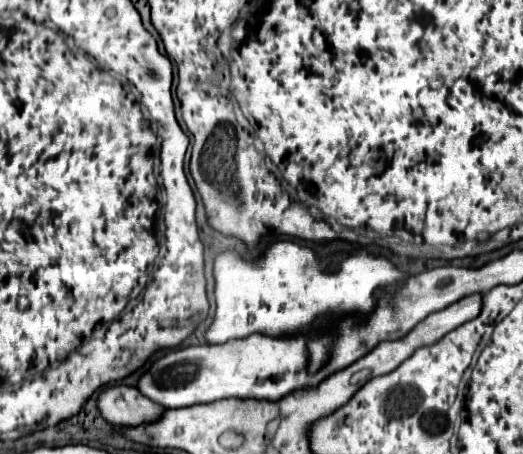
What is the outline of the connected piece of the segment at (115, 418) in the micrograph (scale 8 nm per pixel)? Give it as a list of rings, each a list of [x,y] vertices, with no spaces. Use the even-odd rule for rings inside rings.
[[[114,386],[102,390],[98,398],[98,408],[108,422],[130,428],[136,424],[158,420],[162,412],[166,412],[164,406],[148,400],[136,388],[128,386]]]

